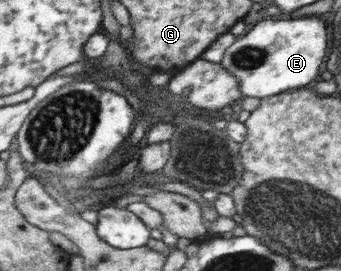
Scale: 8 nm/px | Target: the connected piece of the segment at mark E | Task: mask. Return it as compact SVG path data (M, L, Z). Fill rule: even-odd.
M297 18L297 20L265 20L235 38L227 48L219 64L235 76L237 86L243 96L253 98L271 97L271 94L285 93L291 88L303 88L313 82L319 74L321 58L325 56L325 28L317 18Z

